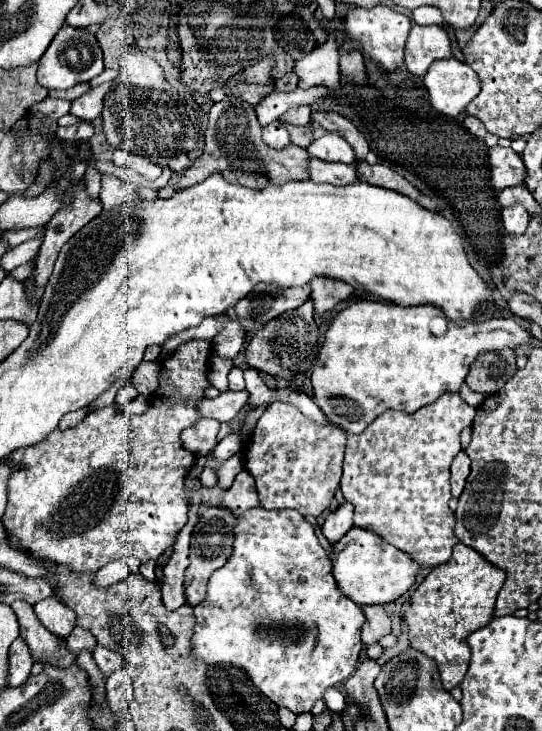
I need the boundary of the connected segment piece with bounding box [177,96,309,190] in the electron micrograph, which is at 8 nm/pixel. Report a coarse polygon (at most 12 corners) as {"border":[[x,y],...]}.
{"border":[[211,106],[203,154],[177,190],[213,172],[249,170],[275,184],[307,180],[307,150],[269,148],[255,108]]}

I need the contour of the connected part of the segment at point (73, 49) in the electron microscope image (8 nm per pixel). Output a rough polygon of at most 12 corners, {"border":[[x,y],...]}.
{"border":[[63,26],[39,60],[39,84],[71,88],[103,72],[93,34]]}

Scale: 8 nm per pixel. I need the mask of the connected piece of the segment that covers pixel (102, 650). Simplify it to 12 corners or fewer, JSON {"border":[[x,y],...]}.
{"border":[[95,646],[93,660],[105,676],[123,666],[123,658]]}

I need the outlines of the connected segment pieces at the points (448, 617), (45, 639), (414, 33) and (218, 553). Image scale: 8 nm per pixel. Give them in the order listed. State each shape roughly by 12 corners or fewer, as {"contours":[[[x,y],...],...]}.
{"contours":[[[459,542],[403,612],[443,688],[465,678],[503,570]],[[11,604],[19,618],[19,634],[31,656],[43,666],[67,668],[75,652],[51,634],[35,616],[33,606]],[[413,24],[405,66],[425,76],[431,62],[451,56],[443,26]],[[205,508],[191,536],[185,598],[205,600],[211,574],[233,548],[225,508]]]}

